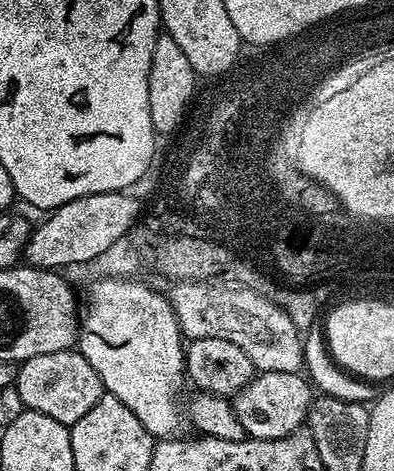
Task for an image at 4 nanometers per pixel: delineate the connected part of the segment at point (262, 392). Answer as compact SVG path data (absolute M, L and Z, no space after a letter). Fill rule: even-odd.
M261 371L232 398L232 409L236 413L239 423L245 428L246 434L252 440L274 441L280 437L286 437L288 433L298 432L306 424L306 417L311 406L311 396L309 397L307 387L309 388L308 382L300 372Z

